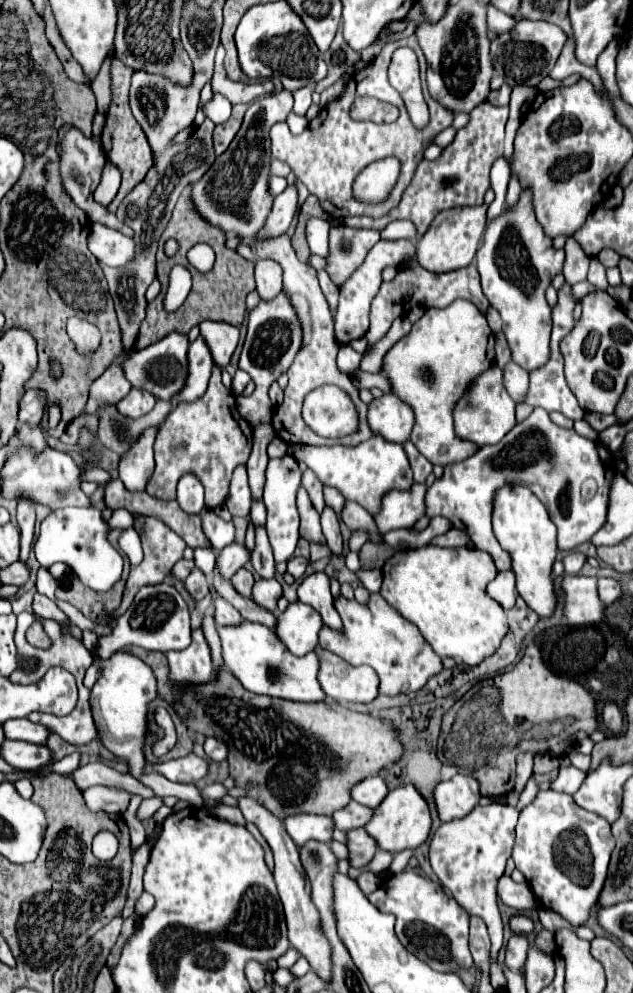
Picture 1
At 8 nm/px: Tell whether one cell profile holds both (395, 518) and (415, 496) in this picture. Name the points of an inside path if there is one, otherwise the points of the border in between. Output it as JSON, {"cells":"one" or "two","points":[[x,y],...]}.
{"cells":"one","points":[[397,520],[416,513]]}

